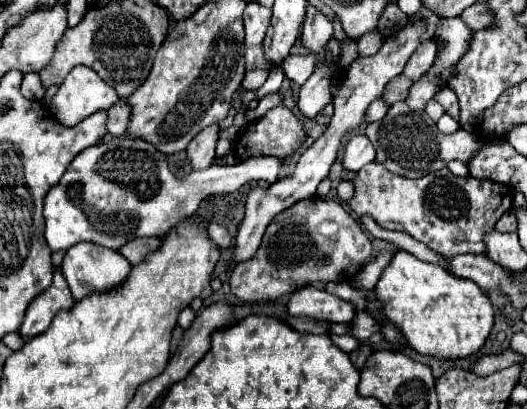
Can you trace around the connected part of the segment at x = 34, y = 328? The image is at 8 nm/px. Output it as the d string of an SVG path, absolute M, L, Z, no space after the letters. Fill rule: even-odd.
M55 270L53 284L49 286L49 290L45 290L41 296L37 296L31 302L31 306L27 308L19 334L23 334L25 338L33 338L33 336L45 332L51 326L55 314L71 308L73 304L75 304L75 298L67 286L67 280L63 278L63 272Z

